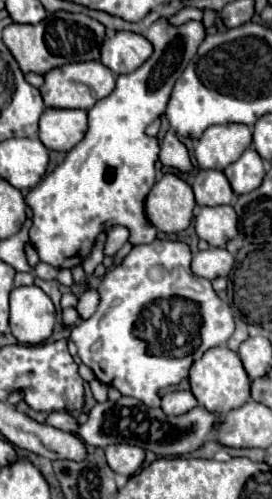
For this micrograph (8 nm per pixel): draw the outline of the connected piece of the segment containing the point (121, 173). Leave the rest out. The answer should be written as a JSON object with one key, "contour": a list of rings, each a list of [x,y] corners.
{"contour":[[[167,19],[155,21],[147,31],[153,55],[133,73],[117,77],[113,93],[87,111],[89,129],[83,141],[27,193],[25,205],[33,211],[29,239],[41,261],[57,269],[81,265],[89,257],[97,237],[117,225],[129,229],[131,245],[153,243],[157,229],[145,215],[145,197],[155,185],[159,139],[149,137],[145,129],[165,111],[177,77],[197,53],[203,37],[205,29],[201,21],[189,21],[181,27],[171,27]]]}

